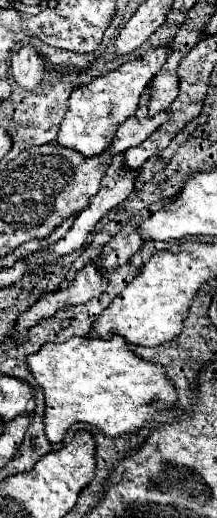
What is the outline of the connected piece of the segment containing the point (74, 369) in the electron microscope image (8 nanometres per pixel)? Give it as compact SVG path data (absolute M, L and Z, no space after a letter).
M73 336L65 344L47 342L41 346L37 354L27 358L27 364L45 394L45 434L53 444L61 442L65 432L75 422L93 424L109 438L123 436L123 434L135 434L147 422L151 422L159 410L177 408L179 404L175 386L169 380L165 368L161 364L137 358L137 354L131 350L131 346L121 336L113 336L111 340Z

